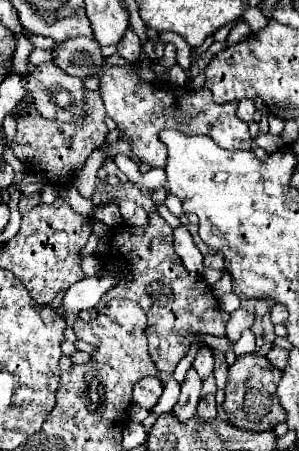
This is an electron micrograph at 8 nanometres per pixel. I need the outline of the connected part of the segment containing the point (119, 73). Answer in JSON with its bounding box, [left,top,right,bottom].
[98,65,252,167]

